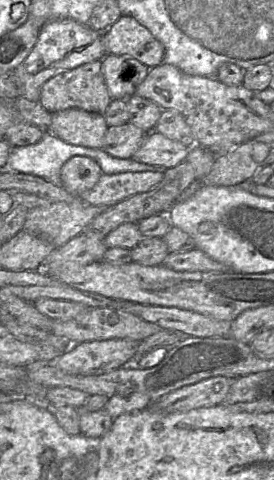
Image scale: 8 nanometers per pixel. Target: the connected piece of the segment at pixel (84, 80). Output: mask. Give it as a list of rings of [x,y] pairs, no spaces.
[[[96,60],[61,72],[47,80],[41,87],[38,102],[50,113],[78,108],[87,112],[104,114],[111,100],[102,72],[101,60]]]

